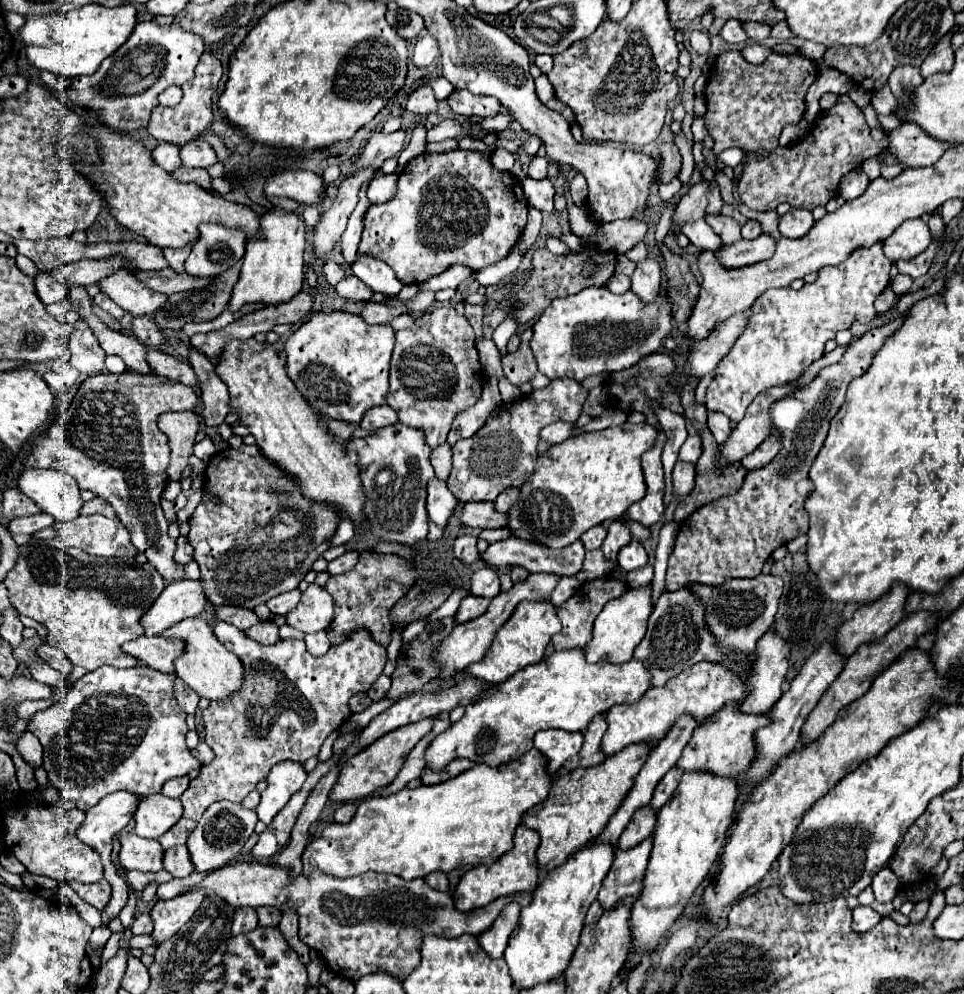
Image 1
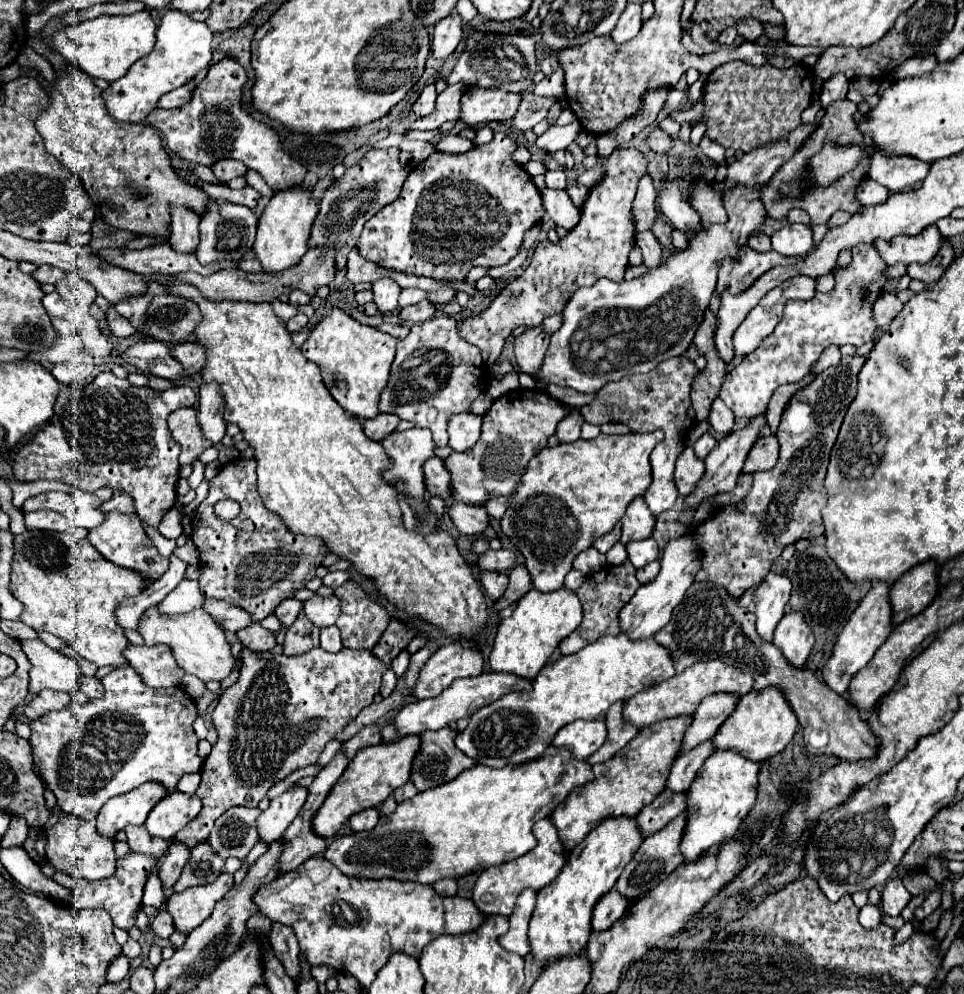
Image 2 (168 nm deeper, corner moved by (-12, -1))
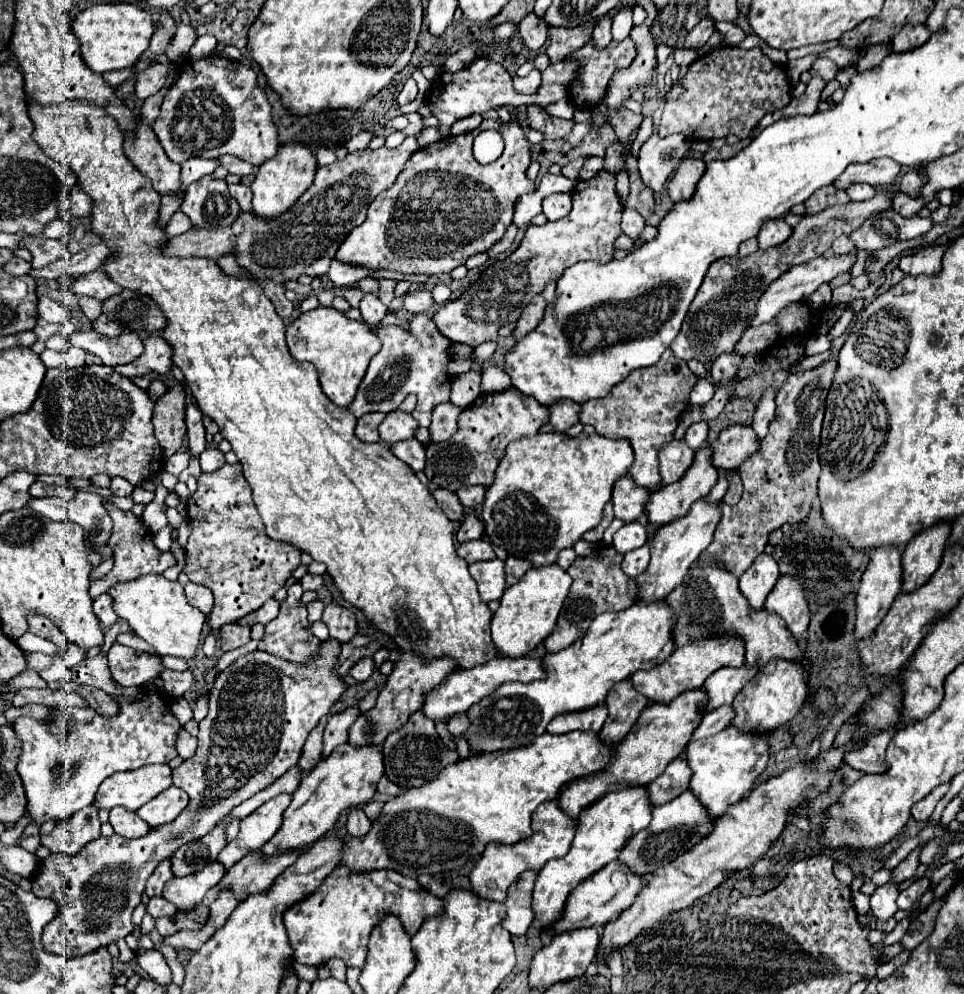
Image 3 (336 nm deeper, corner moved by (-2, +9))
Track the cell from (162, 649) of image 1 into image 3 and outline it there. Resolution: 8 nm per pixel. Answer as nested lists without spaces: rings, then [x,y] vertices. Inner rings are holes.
[[[114,643],[108,651],[108,665],[112,671],[112,679],[124,687],[138,687],[150,681],[160,679],[164,671],[162,657],[152,653],[138,653],[132,647]]]

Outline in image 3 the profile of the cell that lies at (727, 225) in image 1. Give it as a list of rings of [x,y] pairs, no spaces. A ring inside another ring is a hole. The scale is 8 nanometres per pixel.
[[[692,157],[682,159],[680,167],[672,175],[672,179],[668,181],[670,199],[674,203],[680,203],[682,199],[690,201],[694,191],[696,191],[698,181],[702,179],[704,173],[706,173],[706,163],[702,159],[692,159]]]

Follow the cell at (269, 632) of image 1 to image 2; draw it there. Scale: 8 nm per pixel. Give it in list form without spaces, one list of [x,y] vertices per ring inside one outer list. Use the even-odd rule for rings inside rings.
[[[252,623],[248,629],[240,629],[236,635],[244,649],[268,651],[276,645],[276,637],[268,629],[264,629],[260,623]]]

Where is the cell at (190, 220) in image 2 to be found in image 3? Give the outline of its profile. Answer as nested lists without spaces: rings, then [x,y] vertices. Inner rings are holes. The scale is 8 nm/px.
[[[138,123],[134,135],[126,135],[124,151],[136,169],[152,181],[154,191],[160,195],[172,195],[180,191],[180,165],[164,153],[154,131],[150,131],[144,123]]]

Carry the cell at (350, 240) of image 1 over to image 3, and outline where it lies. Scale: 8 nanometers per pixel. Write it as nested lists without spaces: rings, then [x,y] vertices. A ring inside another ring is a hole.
[[[338,259],[332,261],[330,271],[328,271],[330,281],[334,281],[336,285],[342,285],[342,287],[352,287],[352,285],[356,285],[358,279],[372,277],[372,275],[374,275],[374,269],[370,269],[370,267],[354,267],[348,263],[340,263]]]

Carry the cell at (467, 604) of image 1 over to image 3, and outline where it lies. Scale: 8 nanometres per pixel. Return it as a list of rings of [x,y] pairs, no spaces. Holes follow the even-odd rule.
[[[510,555],[506,559],[506,587],[512,587],[514,583],[518,583],[528,569],[530,569],[530,561]]]

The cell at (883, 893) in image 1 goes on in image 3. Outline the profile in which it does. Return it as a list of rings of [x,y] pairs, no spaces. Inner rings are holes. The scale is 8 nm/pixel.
[[[886,883],[880,885],[874,895],[870,897],[870,909],[876,915],[876,919],[888,919],[898,911],[896,899],[898,899],[898,885],[896,883]]]

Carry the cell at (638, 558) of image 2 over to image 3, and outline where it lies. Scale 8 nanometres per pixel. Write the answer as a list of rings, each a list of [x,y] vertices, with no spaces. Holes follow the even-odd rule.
[[[630,523],[630,525],[624,525],[622,529],[616,531],[614,535],[614,549],[618,553],[628,553],[628,551],[634,551],[638,547],[642,547],[646,543],[648,535],[646,535],[646,527],[640,525],[640,523]]]

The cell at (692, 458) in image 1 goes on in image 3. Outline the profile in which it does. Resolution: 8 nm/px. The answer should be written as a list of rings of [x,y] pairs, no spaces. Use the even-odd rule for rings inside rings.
[[[694,423],[694,425],[690,425],[688,427],[688,431],[686,431],[686,437],[684,437],[684,441],[688,443],[688,447],[690,449],[700,449],[702,445],[706,445],[706,441],[708,441],[708,425],[706,423]]]

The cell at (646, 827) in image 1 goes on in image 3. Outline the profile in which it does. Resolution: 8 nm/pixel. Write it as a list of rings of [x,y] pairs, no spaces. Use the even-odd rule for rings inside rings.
[[[674,759],[666,767],[666,771],[646,787],[650,795],[650,803],[656,807],[672,801],[674,797],[678,797],[688,789],[688,781],[690,781],[690,769],[686,761]]]

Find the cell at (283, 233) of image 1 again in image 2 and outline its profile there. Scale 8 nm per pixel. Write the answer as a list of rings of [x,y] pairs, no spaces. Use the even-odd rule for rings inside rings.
[[[294,185],[292,189],[278,191],[270,197],[268,205],[264,207],[260,219],[258,219],[258,233],[254,241],[254,253],[260,259],[266,273],[284,271],[296,263],[300,263],[300,257],[308,251],[308,231],[312,229],[312,221],[318,213],[318,203],[312,195],[312,191]]]

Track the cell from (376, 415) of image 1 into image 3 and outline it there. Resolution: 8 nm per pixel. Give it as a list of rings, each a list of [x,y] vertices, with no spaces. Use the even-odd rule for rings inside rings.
[[[366,413],[356,423],[356,437],[362,441],[378,441],[378,425],[386,413]]]

